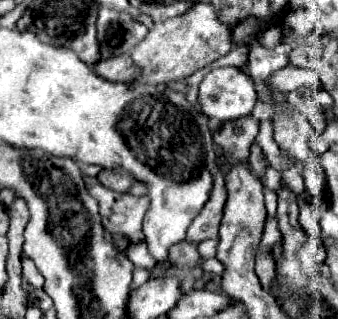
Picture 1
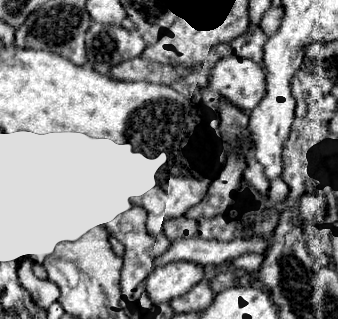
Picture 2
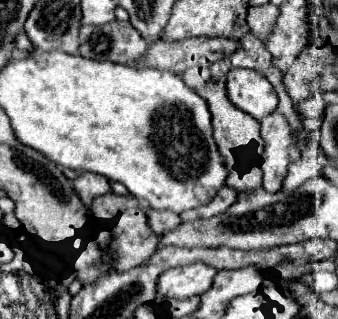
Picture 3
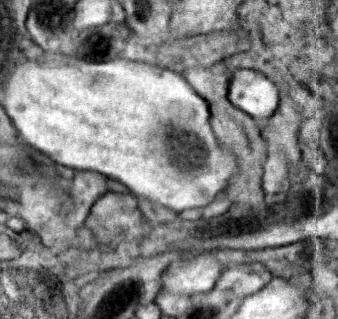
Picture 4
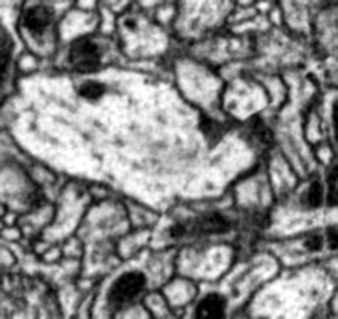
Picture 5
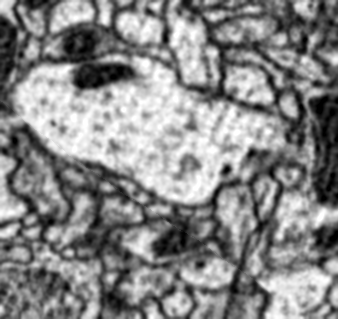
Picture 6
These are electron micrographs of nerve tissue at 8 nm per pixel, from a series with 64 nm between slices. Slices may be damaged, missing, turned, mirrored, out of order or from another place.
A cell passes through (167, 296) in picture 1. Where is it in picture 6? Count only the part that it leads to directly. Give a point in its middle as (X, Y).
(212, 273)

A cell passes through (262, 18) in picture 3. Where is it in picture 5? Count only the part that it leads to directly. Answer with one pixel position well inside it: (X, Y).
(241, 14)

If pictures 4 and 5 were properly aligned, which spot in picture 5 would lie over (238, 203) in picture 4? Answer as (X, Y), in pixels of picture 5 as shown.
(246, 195)

